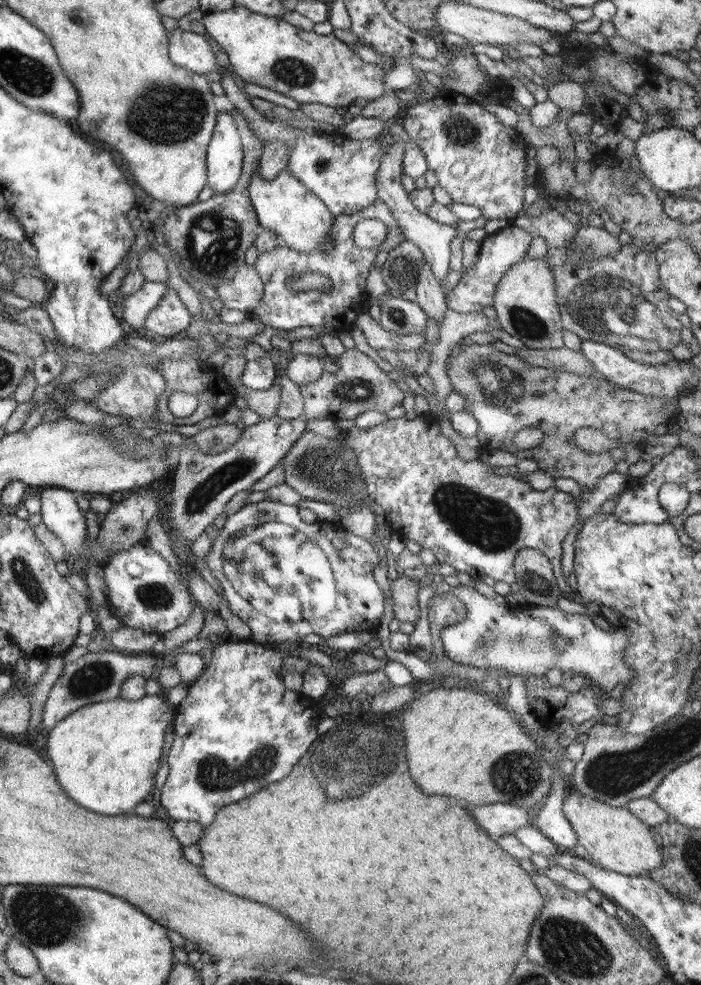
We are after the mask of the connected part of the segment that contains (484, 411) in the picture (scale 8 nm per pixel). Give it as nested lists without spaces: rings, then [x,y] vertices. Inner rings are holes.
[[[475,343],[458,347],[459,349],[455,348],[454,354],[447,358],[446,372],[453,390],[465,398],[465,410],[480,422],[480,434],[484,438],[490,438],[490,442],[486,442],[484,448],[504,448],[518,455],[520,459],[534,459],[542,472],[554,476],[554,479],[571,478],[580,485],[580,491],[583,493],[592,493],[600,479],[616,471],[616,464],[626,458],[627,444],[637,444],[642,448],[647,444],[646,438],[654,433],[654,428],[658,424],[667,425],[671,418],[678,418],[679,410],[675,402],[670,401],[668,397],[644,396],[633,390],[617,387],[596,375],[585,377],[573,372],[534,366],[520,357],[499,352],[492,345]],[[524,426],[535,426],[542,430],[543,442],[535,448],[517,450],[512,444],[512,438]],[[584,427],[597,428],[610,438],[619,441],[621,445],[602,454],[585,453],[573,443],[574,433]],[[492,440],[504,440],[504,446],[496,446],[492,444]]]

